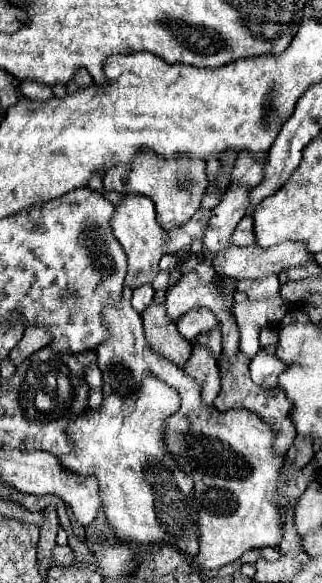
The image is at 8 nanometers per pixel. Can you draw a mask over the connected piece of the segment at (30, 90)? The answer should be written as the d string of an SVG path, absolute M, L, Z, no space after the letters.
M27 80L27 82L21 82L19 88L21 88L23 96L27 96L27 98L31 98L31 100L49 100L49 98L53 96L51 88L49 88L47 84L41 84L41 82L31 82L31 80Z

